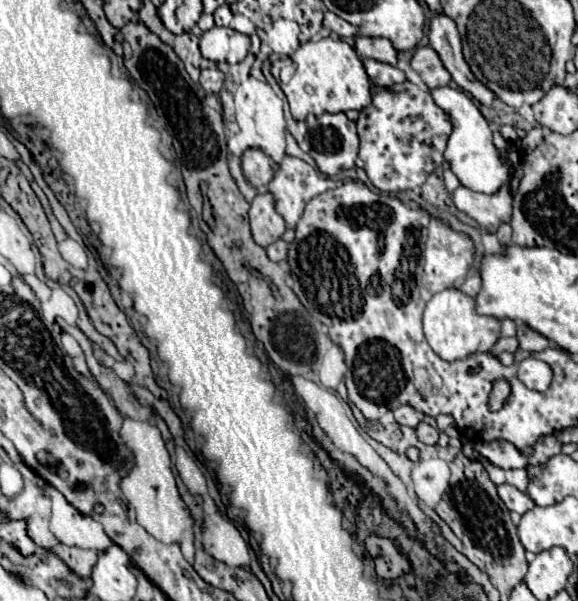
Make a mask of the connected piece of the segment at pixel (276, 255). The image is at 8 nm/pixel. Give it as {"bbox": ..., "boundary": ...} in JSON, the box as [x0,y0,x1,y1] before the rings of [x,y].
{"bbox":[266,238,288,262],"boundary":[[[282,238],[276,240],[274,244],[270,244],[266,248],[266,254],[272,262],[280,262],[280,260],[286,260],[286,252],[288,252],[288,242],[284,242]]]}

